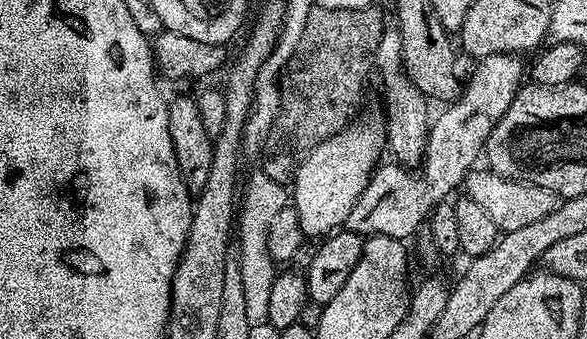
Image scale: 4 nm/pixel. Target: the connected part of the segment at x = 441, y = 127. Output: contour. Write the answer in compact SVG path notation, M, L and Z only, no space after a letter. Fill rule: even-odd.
M504 53L503 55L491 55L480 58L476 62L477 70L468 74L464 82L463 90L456 101L446 104L441 114L432 118L429 127L429 138L425 148L425 159L418 170L410 170L395 163L390 165L382 164L374 170L370 178L368 187L364 189L363 195L356 201L355 207L351 209L351 215L346 221L346 228L358 236L387 235L389 238L399 238L408 240L421 225L428 220L436 205L442 204L456 188L457 190L464 184L465 177L476 166L477 159L484 154L484 147L491 131L503 119L507 107L515 99L515 95L523 87L521 81L521 61L522 58L516 53Z

